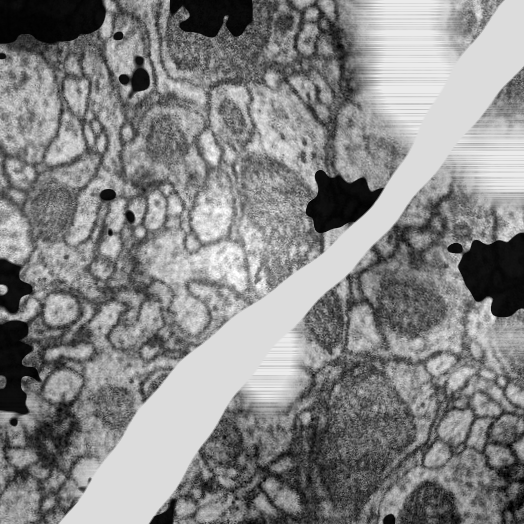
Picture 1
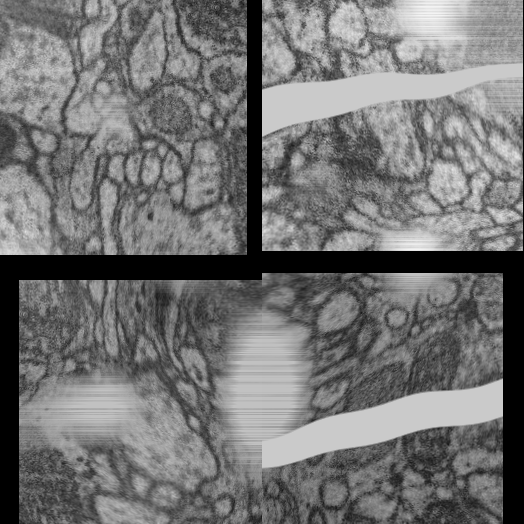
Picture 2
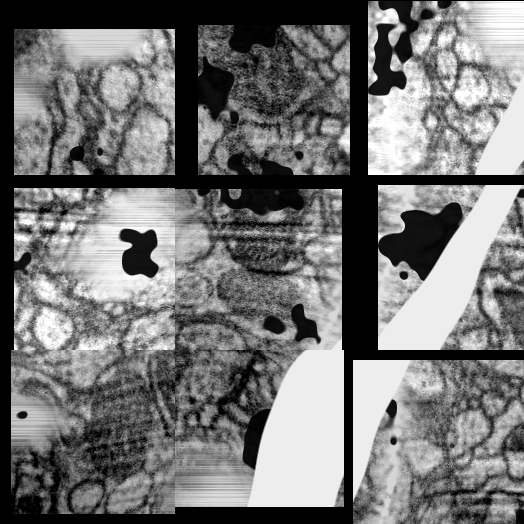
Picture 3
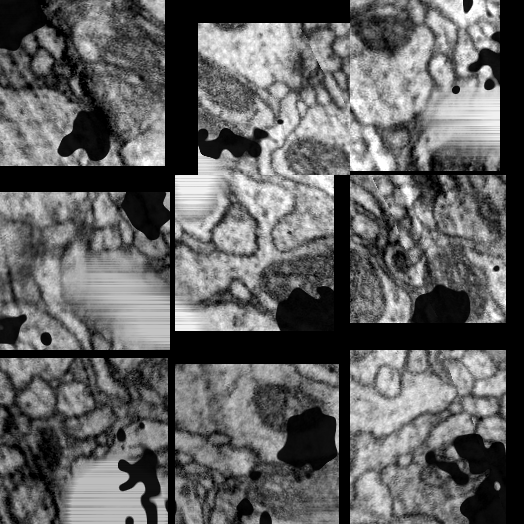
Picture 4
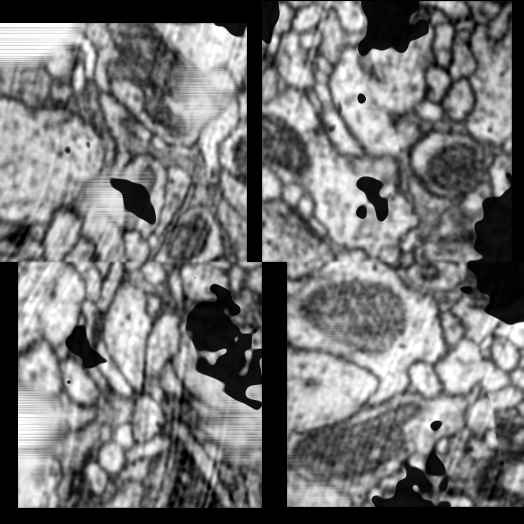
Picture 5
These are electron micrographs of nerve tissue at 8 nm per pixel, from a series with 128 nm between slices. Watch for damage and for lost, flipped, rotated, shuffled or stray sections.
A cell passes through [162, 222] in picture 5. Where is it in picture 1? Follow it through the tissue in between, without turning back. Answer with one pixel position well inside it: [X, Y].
[166, 147]

